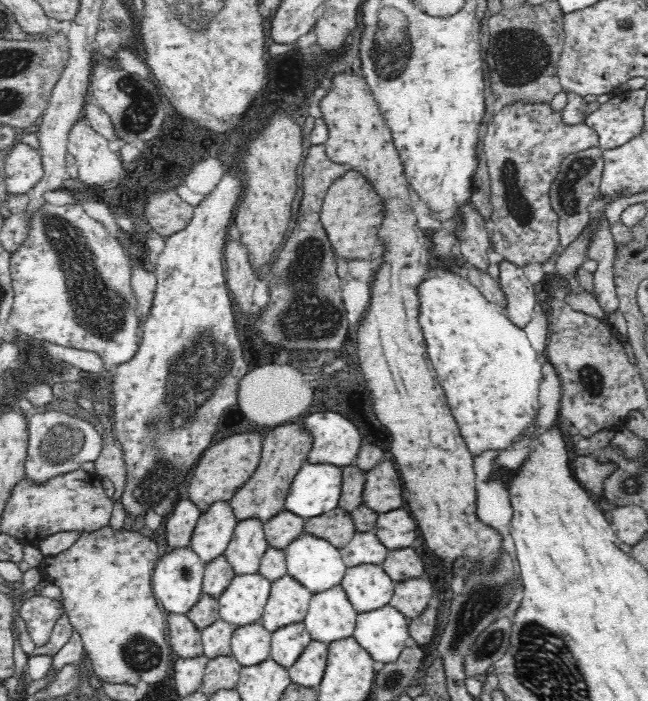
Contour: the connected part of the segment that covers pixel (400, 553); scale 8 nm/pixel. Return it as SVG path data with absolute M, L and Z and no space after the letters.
M412 547L389 550L381 567L395 583L412 578L421 578L425 574L424 563Z

